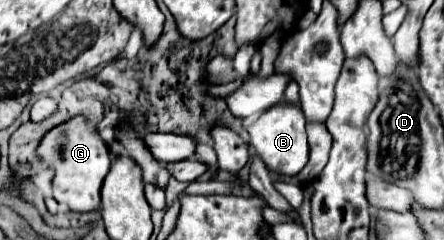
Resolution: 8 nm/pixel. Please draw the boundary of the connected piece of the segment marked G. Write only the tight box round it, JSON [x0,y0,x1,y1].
[37,117,111,211]

